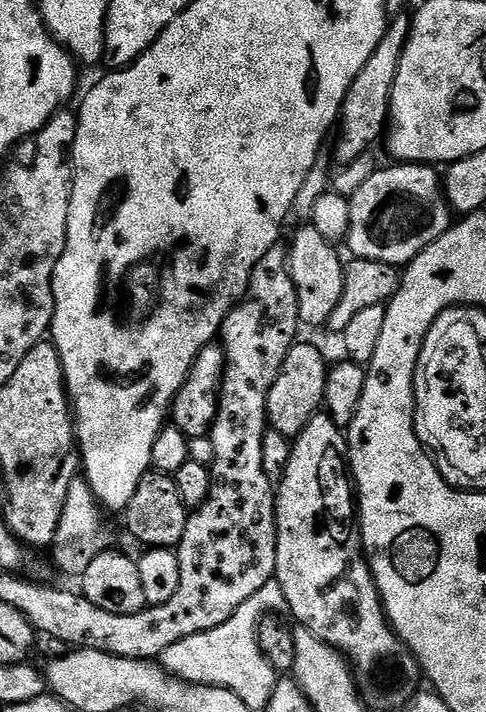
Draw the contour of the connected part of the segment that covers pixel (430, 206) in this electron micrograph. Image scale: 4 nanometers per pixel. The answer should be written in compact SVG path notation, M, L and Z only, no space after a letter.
M407 162L391 166L366 177L356 193L351 193L346 245L357 260L406 266L426 246L448 232L454 223L454 213L444 194L441 173L435 167Z

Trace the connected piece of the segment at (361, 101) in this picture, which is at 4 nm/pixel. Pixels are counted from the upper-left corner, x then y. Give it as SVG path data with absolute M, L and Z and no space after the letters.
M404 14L397 15L389 23L382 42L378 42L374 54L370 54L366 66L362 66L358 78L350 82L350 90L346 90L340 119L334 129L334 139L331 141L332 152L336 155L338 163L354 163L379 136L381 139L385 135L390 114L390 98L394 90L394 78L398 78L398 62L402 62L402 50L408 41L409 27L409 17Z

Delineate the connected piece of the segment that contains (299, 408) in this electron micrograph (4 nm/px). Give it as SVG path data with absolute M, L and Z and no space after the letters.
M303 342L292 345L292 349L286 354L286 362L282 362L278 378L274 378L274 386L270 386L268 422L271 431L295 438L302 430L306 430L315 416L321 415L329 367L329 361L324 361L323 354L314 345Z

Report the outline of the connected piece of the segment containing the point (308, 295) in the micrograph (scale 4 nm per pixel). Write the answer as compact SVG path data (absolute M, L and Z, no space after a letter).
M300 226L288 248L288 269L298 294L298 314L301 325L312 328L327 325L334 306L342 299L345 261L336 253L337 245L327 240L311 226Z

